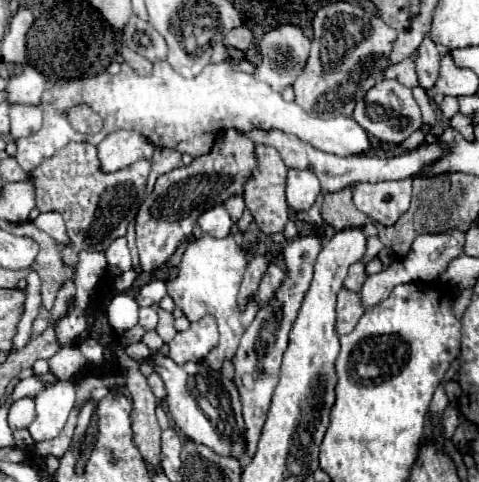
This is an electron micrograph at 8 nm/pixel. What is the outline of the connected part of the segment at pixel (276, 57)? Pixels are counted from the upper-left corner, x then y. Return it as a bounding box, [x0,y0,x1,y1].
[254,23,310,91]

